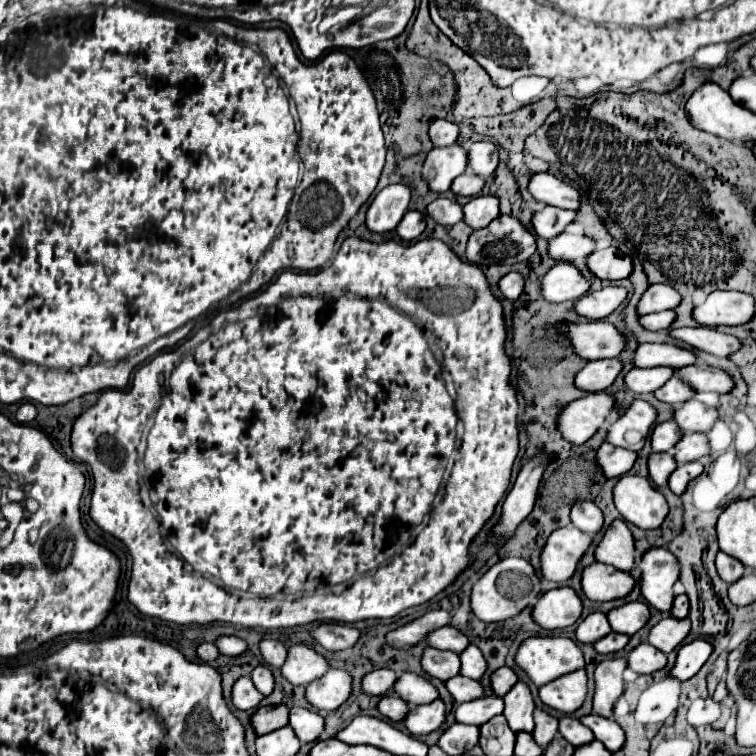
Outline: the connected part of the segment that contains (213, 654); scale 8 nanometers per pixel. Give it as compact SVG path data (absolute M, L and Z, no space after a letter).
M204 642L204 644L198 646L198 658L200 658L202 662L212 662L212 660L216 660L218 656L220 656L220 652L218 652L216 644Z

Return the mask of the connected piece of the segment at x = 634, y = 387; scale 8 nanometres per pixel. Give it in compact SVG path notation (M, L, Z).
M634 368L626 374L626 386L636 394L652 394L674 376L674 368Z

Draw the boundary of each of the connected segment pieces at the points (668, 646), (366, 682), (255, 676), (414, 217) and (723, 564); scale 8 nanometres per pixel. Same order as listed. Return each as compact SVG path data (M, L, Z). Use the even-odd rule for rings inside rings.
M664 618L650 630L650 644L664 654L670 654L690 632L690 618Z
M380 668L380 670L374 670L370 674L364 676L362 680L362 688L366 694L376 694L376 696L384 696L392 690L394 686L394 680L396 680L396 672L388 670L388 668Z
M256 666L254 668L254 672L252 672L252 680L254 680L254 686L264 694L264 696L268 696L268 694L272 694L272 690L274 690L274 676L272 676L272 672L266 668L266 666Z
M410 210L410 212L404 214L404 220L398 224L396 230L398 230L398 234L400 234L402 240L410 242L410 240L418 238L424 232L424 228L426 228L424 214L418 212L418 210Z
M718 552L718 556L716 556L716 568L718 568L720 578L726 584L732 584L732 582L736 582L736 580L740 580L744 576L744 566L738 560L726 556L724 552Z

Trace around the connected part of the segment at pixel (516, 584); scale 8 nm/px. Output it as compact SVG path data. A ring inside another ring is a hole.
M504 558L494 564L472 588L472 612L484 622L502 622L518 616L526 606L534 606L540 596L540 580L534 566L524 558Z

